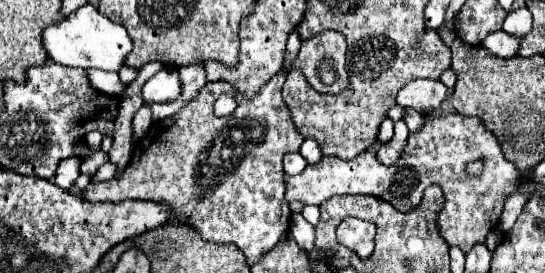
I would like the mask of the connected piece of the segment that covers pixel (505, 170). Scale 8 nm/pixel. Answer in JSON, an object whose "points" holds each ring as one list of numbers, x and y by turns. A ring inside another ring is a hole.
{"points":[[455,113,455,115,447,115,447,117,429,117,427,125,423,129,419,129,419,133,409,135,409,145,407,145,403,157,399,157,399,161,391,167,379,163,375,157,375,151,367,151,367,153,361,153,361,157,355,157,351,161,343,161,339,157,323,157,319,163,307,165,299,175,293,175,293,177,283,175,283,181,287,187,285,199,289,203,301,201,305,205,321,205,323,201,327,201,335,195,365,193,365,195,373,195,373,197,379,197,379,199,391,203,399,211,415,209,421,201,425,187,435,183,445,191,445,207,439,217,439,233,447,239,449,245,459,245,467,253,467,251,471,251,471,247,475,243,483,243,487,239,487,233,497,227,507,197,511,197,517,191,517,185,521,185,521,175,519,175,517,167,505,159,501,143,497,141,495,133,489,131,479,117,463,117,463,115],[471,161,483,161,487,175,467,173,467,165]]}

